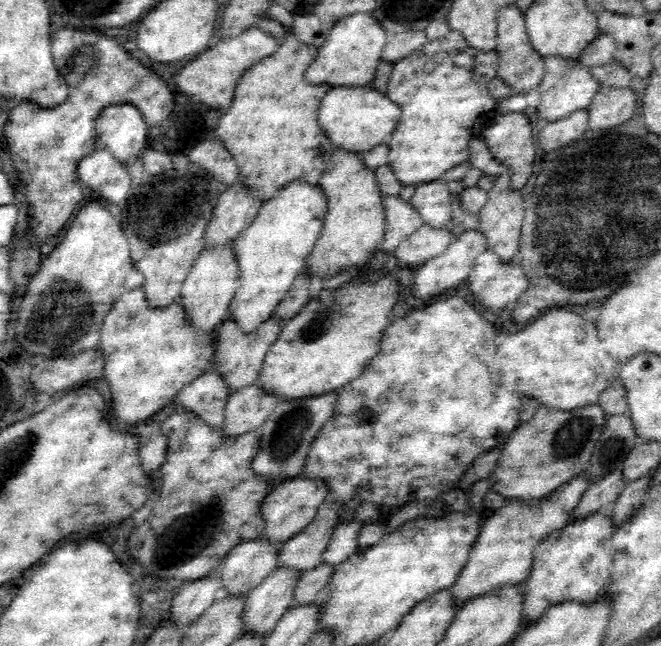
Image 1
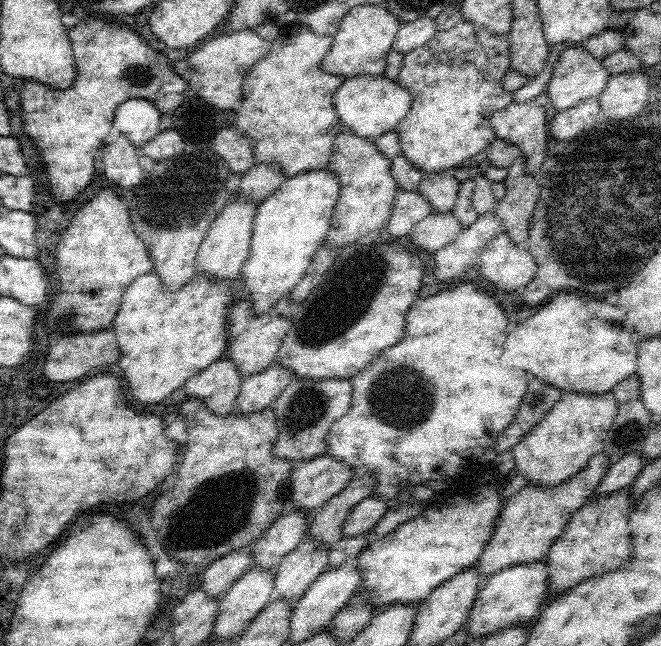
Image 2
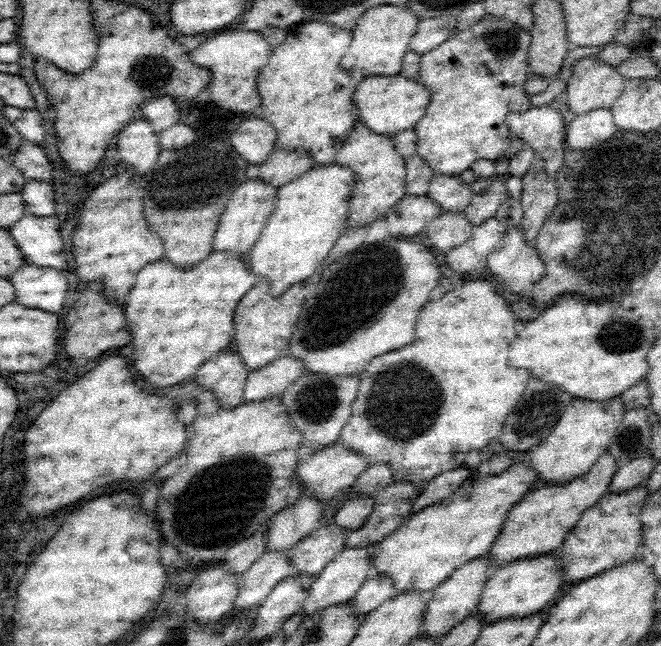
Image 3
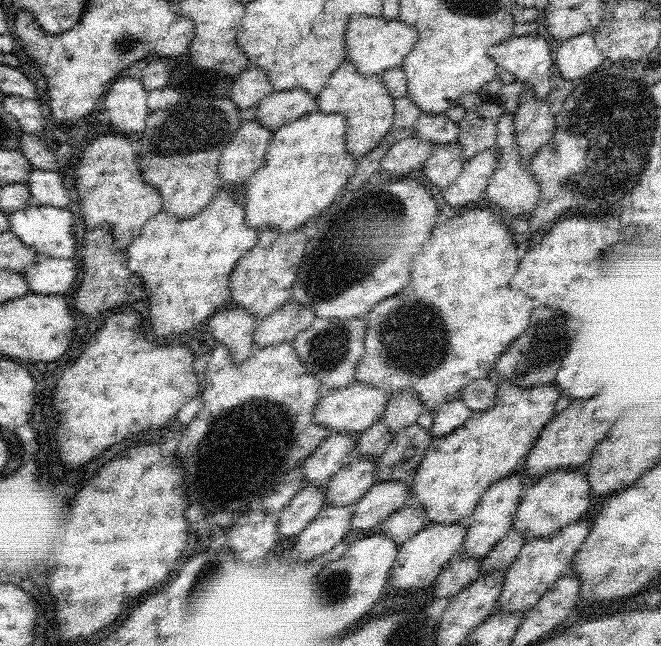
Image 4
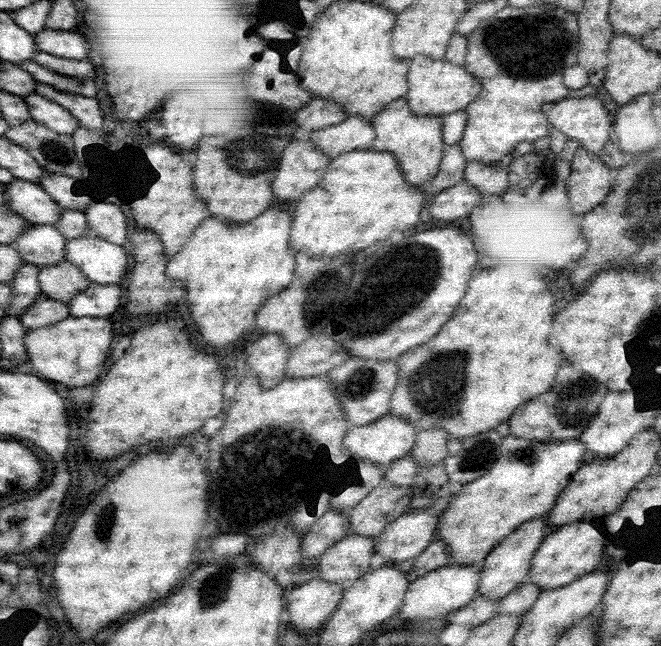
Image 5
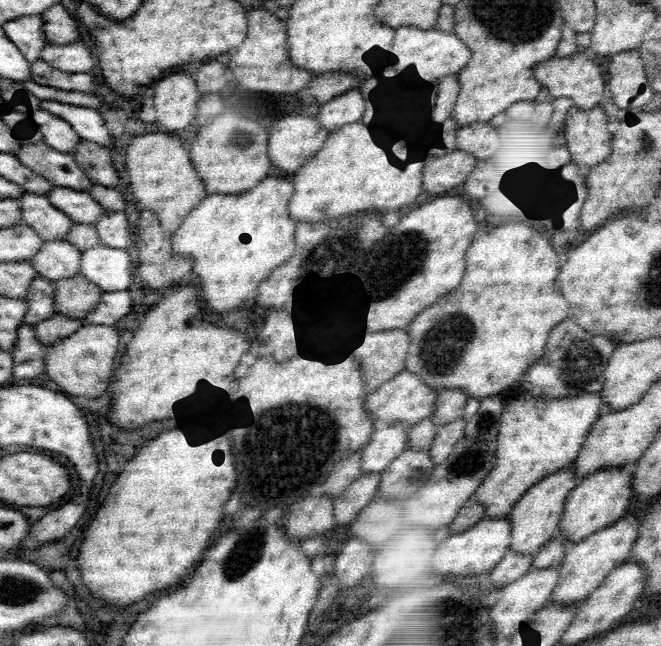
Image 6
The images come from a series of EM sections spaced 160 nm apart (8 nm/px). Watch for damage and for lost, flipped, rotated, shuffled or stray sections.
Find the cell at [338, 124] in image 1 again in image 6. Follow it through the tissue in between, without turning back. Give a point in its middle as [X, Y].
[422, 57]

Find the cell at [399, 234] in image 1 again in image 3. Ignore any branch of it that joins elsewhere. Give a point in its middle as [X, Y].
[412, 214]

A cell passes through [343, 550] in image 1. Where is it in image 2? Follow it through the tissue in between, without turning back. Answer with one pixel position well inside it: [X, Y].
[367, 514]

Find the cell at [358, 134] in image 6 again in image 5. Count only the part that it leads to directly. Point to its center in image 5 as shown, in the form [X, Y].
[364, 197]

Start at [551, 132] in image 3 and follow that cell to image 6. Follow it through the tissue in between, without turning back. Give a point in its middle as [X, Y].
[578, 77]

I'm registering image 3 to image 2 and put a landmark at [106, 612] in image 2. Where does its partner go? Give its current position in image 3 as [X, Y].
[92, 612]

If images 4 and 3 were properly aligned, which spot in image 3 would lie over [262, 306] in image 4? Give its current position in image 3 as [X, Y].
[270, 344]

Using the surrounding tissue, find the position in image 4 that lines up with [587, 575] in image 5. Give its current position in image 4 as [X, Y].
[592, 499]

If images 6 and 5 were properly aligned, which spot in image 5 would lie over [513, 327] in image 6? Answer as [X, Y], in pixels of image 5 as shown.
[519, 352]

